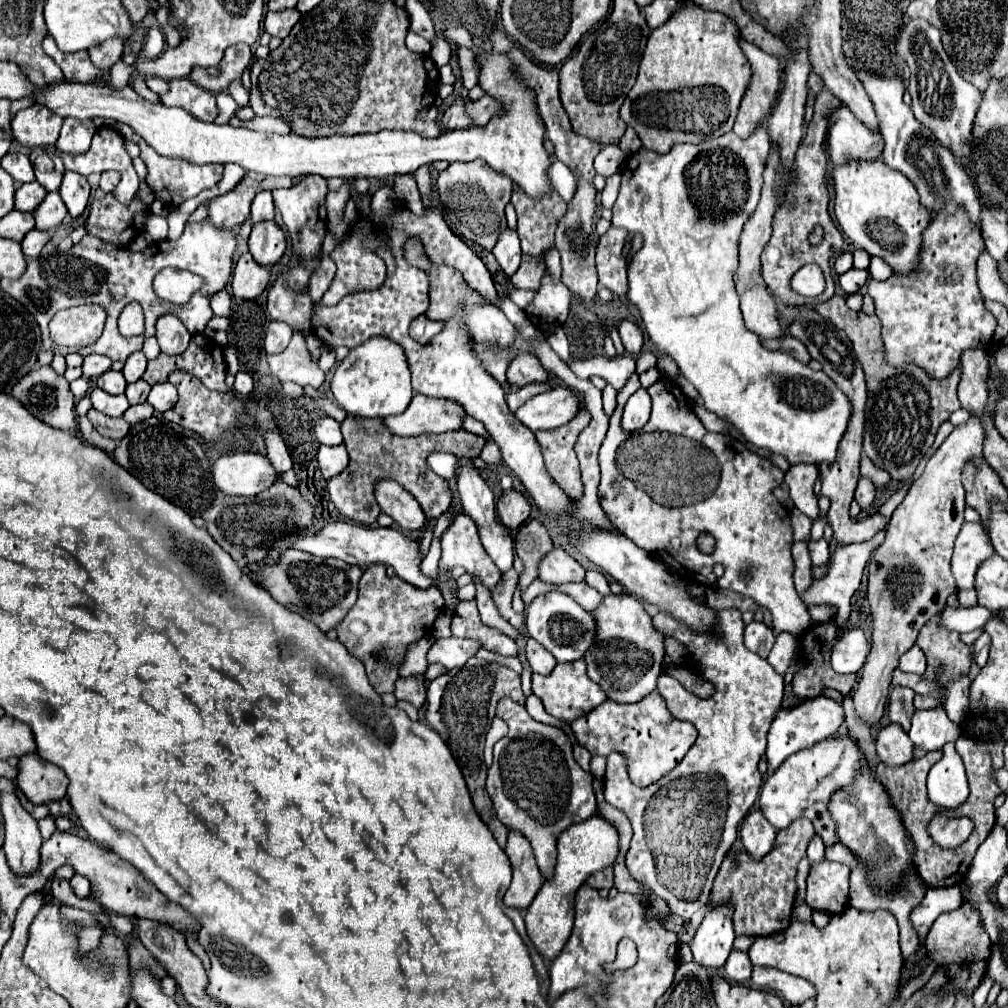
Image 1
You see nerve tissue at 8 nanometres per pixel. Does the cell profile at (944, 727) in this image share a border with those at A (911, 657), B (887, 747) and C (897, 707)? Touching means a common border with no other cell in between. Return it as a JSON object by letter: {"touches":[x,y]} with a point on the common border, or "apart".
{"A":"apart","B":{"touches":[910,739]},"C":{"touches":[910,721]}}

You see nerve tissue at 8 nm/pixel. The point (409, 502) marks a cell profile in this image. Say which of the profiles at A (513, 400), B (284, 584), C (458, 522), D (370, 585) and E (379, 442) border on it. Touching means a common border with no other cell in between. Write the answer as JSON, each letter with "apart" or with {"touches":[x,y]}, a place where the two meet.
{"A":"apart","B":"apart","C":"apart","D":"apart","E":{"touches":[404,489]}}

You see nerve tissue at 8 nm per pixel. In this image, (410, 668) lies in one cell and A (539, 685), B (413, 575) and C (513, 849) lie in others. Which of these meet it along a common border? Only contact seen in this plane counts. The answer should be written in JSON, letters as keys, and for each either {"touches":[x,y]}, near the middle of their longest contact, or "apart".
{"A":"apart","B":"apart","C":"apart"}

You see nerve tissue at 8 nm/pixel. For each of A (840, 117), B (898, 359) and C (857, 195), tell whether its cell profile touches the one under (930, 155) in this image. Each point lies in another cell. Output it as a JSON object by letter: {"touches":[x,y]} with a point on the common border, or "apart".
{"A":{"touches":[883,143]},"B":{"touches":[956,212]},"C":{"touches":[909,182]}}

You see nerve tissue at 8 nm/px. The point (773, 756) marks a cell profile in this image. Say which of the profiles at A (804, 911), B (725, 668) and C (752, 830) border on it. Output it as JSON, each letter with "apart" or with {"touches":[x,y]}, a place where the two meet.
{"A":"apart","B":{"touches":[768,732]},"C":"apart"}

